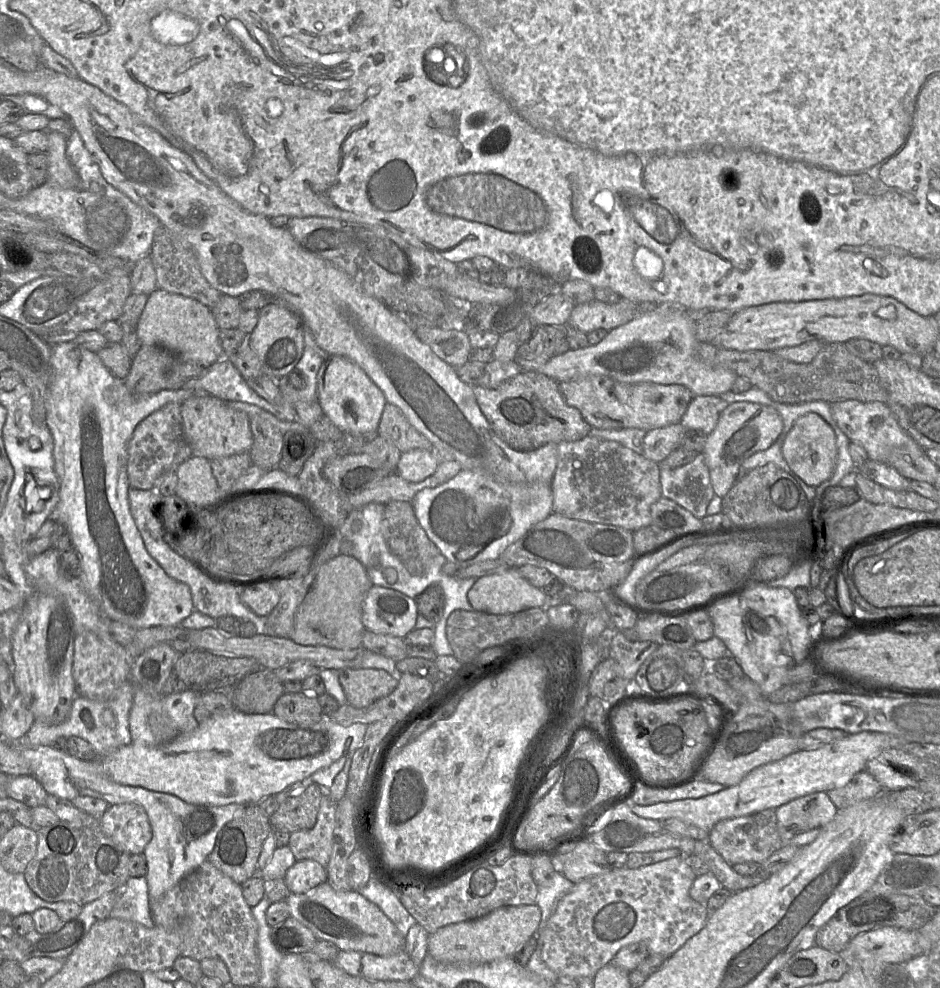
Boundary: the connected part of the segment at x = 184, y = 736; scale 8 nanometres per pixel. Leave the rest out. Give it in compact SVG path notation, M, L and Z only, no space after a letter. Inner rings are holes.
M235 709L228 714L211 715L195 730L181 733L165 744L147 746L132 742L97 759L104 767L104 774L116 783L172 794L190 804L259 804L265 797L281 792L290 784L303 781L341 757L351 757L352 760L366 730L367 725L363 723L341 726L323 716L312 725L297 725L281 720L272 712L247 714Z

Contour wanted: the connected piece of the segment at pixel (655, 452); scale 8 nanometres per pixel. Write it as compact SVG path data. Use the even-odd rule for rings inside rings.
M680 422L647 431L641 455L657 464L660 463L679 447L686 431Z

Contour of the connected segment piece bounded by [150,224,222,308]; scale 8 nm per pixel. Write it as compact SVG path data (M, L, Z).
M162 224L155 231L150 256L155 268L158 288L193 298L209 308L217 304L222 293L212 287L203 276L194 251L178 235Z

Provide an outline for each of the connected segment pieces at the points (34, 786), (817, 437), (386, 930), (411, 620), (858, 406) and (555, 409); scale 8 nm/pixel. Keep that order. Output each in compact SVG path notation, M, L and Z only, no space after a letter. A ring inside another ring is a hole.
M32 775L8 776L6 794L29 808L44 806L48 793Z
M808 413L798 418L782 445L782 456L793 473L793 477L798 476L807 485L814 487L833 475L837 454L835 432L823 418L815 413Z
M326 881L302 894L289 893L285 901L289 905L290 916L309 928L317 940L332 942L339 950L360 951L378 956L389 956L404 949L403 937L393 922L374 903L355 890L337 891Z
M373 585L362 605L365 629L378 634L405 638L415 629L418 616L416 600L386 587Z
M842 400L830 404L832 416L839 429L851 442L861 445L868 453L869 459L888 463L895 448L917 443L901 428L893 412L884 403Z
M523 370L495 389L480 385L472 389L495 434L517 451L533 451L549 443L575 442L588 436L592 429L580 411L565 402L559 383L540 372Z

